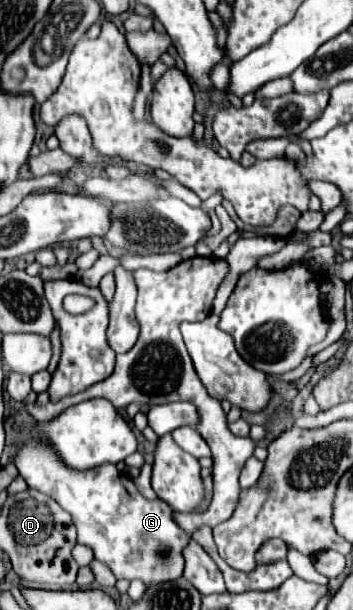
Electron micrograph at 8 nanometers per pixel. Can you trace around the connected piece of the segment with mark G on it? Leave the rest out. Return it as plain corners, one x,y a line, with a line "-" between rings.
28,432
24,434
24,444
16,456
16,468
20,476
26,480
28,488
34,488
54,498
72,516
72,522
78,530
78,544
90,546
94,552
94,558
106,564
118,580
122,578
142,580
146,586
152,586
152,584
170,582
182,576
182,570
184,570
182,550
188,546
190,536
176,524
172,508
166,502
162,502
160,498
156,500
144,498
134,486
134,482
124,478
114,464
104,464
86,472
74,472
66,468
42,440
38,440
36,436

